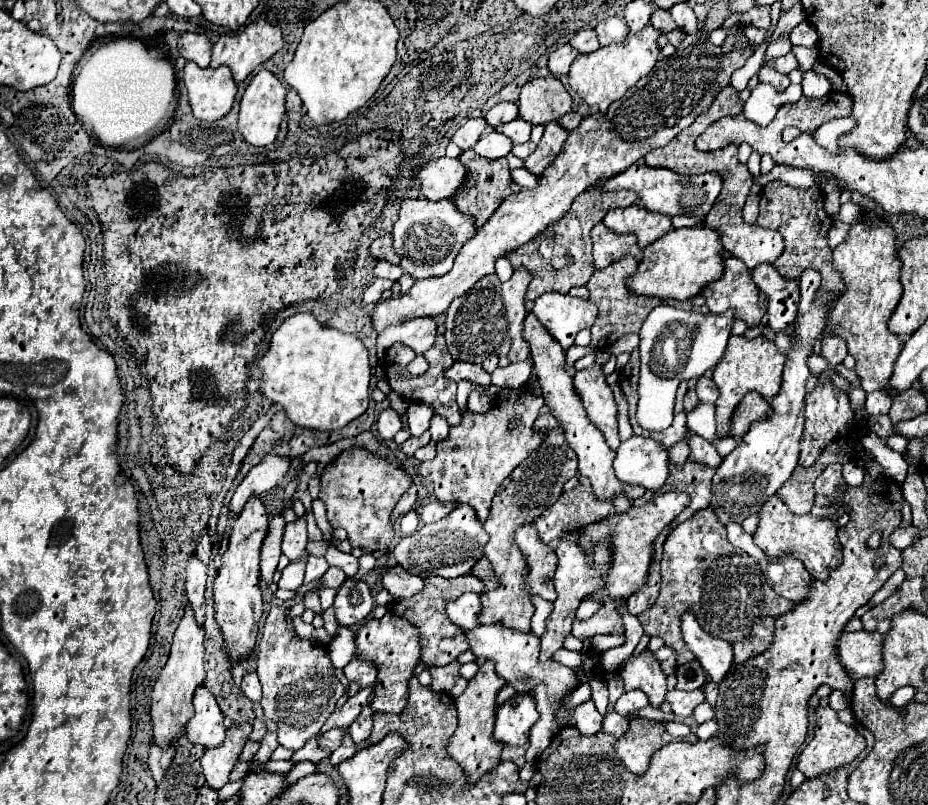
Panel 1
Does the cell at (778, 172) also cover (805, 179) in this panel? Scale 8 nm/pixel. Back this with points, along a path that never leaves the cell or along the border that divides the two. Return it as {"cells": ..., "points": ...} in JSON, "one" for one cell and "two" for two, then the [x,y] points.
{"cells":"one","points":[[791,176]]}

